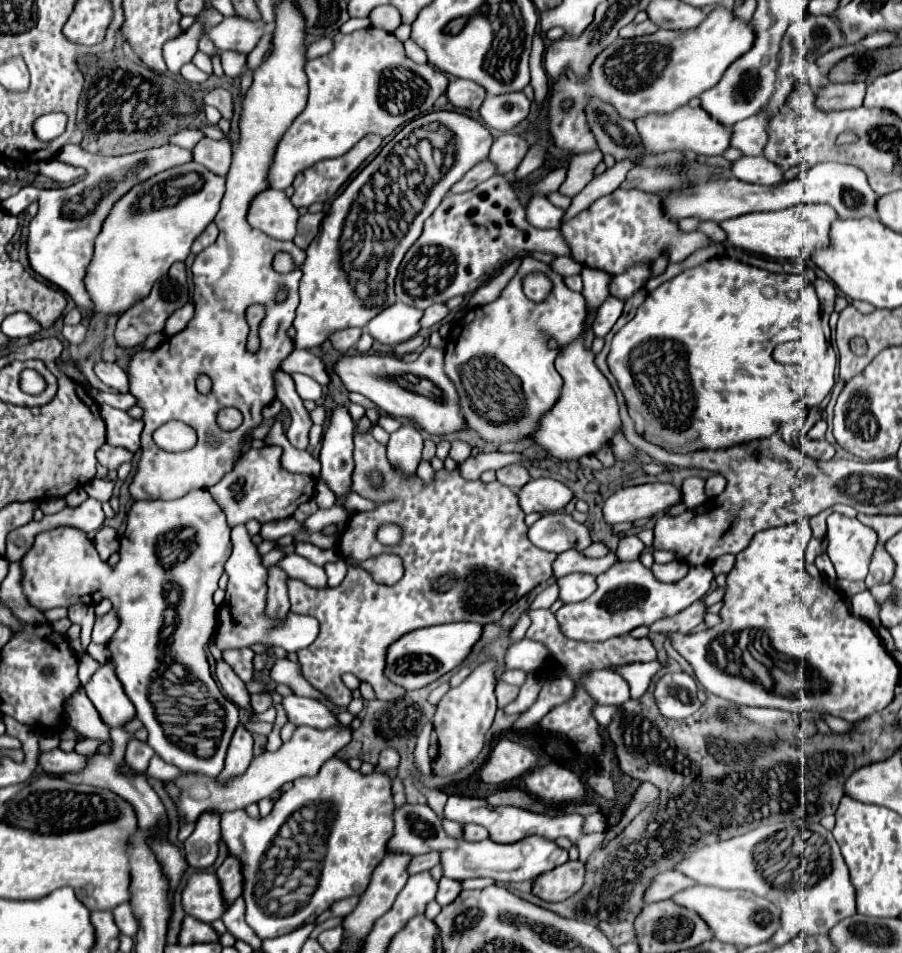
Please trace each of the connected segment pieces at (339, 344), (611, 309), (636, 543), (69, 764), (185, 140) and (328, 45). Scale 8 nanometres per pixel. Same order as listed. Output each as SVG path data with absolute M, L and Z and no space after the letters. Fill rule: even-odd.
M344 329L342 333L334 333L334 337L330 337L330 341L336 345L338 353L346 353L350 347L354 347L358 343L362 335L362 329Z
M610 297L604 301L604 305L598 309L598 315L592 325L592 331L596 333L596 337L606 337L606 333L614 327L616 319L620 317L622 307L624 307L624 301L616 299L616 297Z
M626 535L620 539L616 555L620 561L636 561L644 551L644 543L636 535Z
M50 749L38 753L38 765L46 773L78 773L88 765L86 755L78 755L76 751L62 751L62 749Z
M186 129L186 131L182 131L182 133L176 133L176 135L170 139L170 143L172 143L172 145L186 147L186 149L194 149L196 143L198 143L200 139L204 139L204 137L206 137L206 135L204 135L202 131L198 131L198 129Z
M324 37L324 39L318 39L318 41L310 43L310 47L308 47L308 51L306 51L306 57L308 57L308 59L314 59L314 57L318 57L318 55L330 53L332 49L334 49L332 37Z

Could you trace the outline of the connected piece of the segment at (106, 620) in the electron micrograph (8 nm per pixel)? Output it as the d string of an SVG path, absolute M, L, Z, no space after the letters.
M108 611L106 615L96 619L96 625L92 631L92 641L94 643L108 643L116 629L118 629L118 619L114 617L114 611Z

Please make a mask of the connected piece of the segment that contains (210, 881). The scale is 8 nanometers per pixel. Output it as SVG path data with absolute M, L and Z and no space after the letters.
M194 873L182 891L182 905L186 915L192 915L204 923L222 919L230 907L222 897L222 885L214 873Z

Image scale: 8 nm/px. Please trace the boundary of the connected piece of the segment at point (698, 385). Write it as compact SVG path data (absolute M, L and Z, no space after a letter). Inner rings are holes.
M714 257L704 261L698 267L686 269L670 281L664 281L652 293L648 293L646 301L638 307L632 321L628 321L612 339L612 349L608 355L608 367L616 377L628 405L628 413L636 423L638 433L642 433L650 443L656 443L670 451L694 451L694 449L720 449L724 445L734 445L738 441L752 441L758 437L770 437L782 423L792 423L802 411L802 399L794 399L794 389L786 387L786 365L780 365L772 359L772 351L776 345L794 341L800 337L792 335L792 327L820 323L820 303L814 291L814 285L808 283L802 275L786 275L786 273L770 273L752 265L746 265L732 257Z

